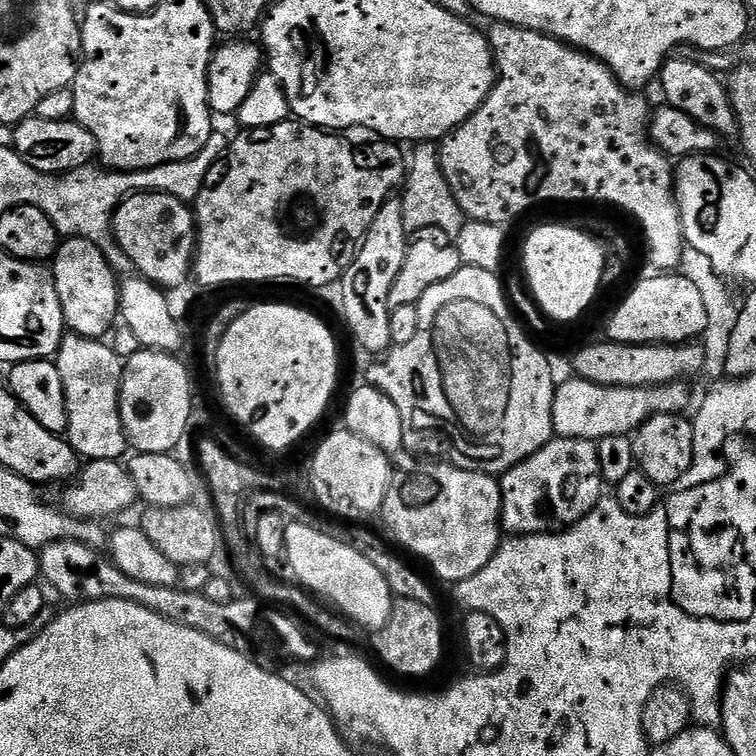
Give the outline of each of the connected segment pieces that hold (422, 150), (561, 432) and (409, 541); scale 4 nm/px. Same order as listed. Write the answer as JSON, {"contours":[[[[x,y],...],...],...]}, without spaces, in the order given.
{"contours":[[[[419,141],[413,148],[415,150],[412,156],[410,154],[408,173],[400,196],[404,229],[409,234],[420,234],[422,230],[438,228],[447,235],[447,239],[454,240],[461,233],[466,217],[442,174],[439,145],[435,141]]],[[[571,378],[561,383],[554,394],[552,430],[561,440],[591,440],[632,436],[651,416],[684,414],[692,400],[689,385],[684,382],[659,384],[649,388],[623,388],[595,384],[589,380]]],[[[406,457],[395,465],[382,509],[382,517],[397,542],[421,556],[449,582],[478,574],[494,558],[502,543],[499,479],[487,472],[471,472],[453,464]]]]}

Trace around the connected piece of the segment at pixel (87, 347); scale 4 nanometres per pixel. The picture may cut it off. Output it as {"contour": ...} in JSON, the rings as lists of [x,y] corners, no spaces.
{"contour":[[[75,334],[65,335],[60,350],[54,357],[58,374],[62,374],[62,386],[66,390],[68,431],[66,439],[74,451],[85,461],[120,460],[124,451],[129,451],[128,435],[124,432],[120,417],[120,383],[124,377],[124,360],[112,349],[111,343],[103,339],[91,340]]]}

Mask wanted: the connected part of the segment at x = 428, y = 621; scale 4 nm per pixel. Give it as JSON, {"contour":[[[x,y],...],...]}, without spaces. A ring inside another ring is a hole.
{"contour":[[[397,599],[384,628],[375,633],[376,652],[388,668],[404,676],[428,676],[444,656],[444,624],[431,604]]]}

